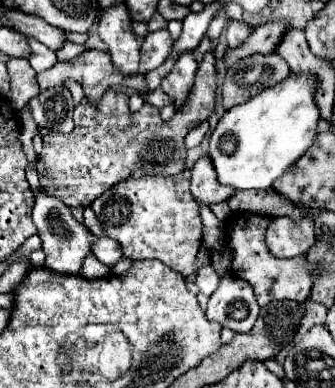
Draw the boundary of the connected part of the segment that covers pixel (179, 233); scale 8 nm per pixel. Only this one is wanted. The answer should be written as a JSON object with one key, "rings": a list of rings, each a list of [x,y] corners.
{"rings":[[[189,169],[177,177],[129,177],[97,197],[91,209],[95,211],[105,235],[121,245],[123,257],[133,261],[159,259],[179,275],[189,277],[195,271],[195,255],[201,247],[203,227],[199,205],[189,191],[189,179]]]}

